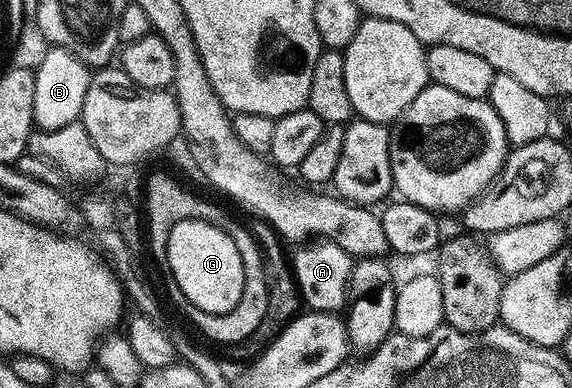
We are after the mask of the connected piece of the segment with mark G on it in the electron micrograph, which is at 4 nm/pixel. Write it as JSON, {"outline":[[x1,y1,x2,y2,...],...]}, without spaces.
{"outline":[[192,217,176,222,167,239,166,261,167,269,173,272,172,284,177,285,183,295,194,307,203,314,226,314,237,306,243,295,243,259,235,243,220,227,211,222,203,222]]}

